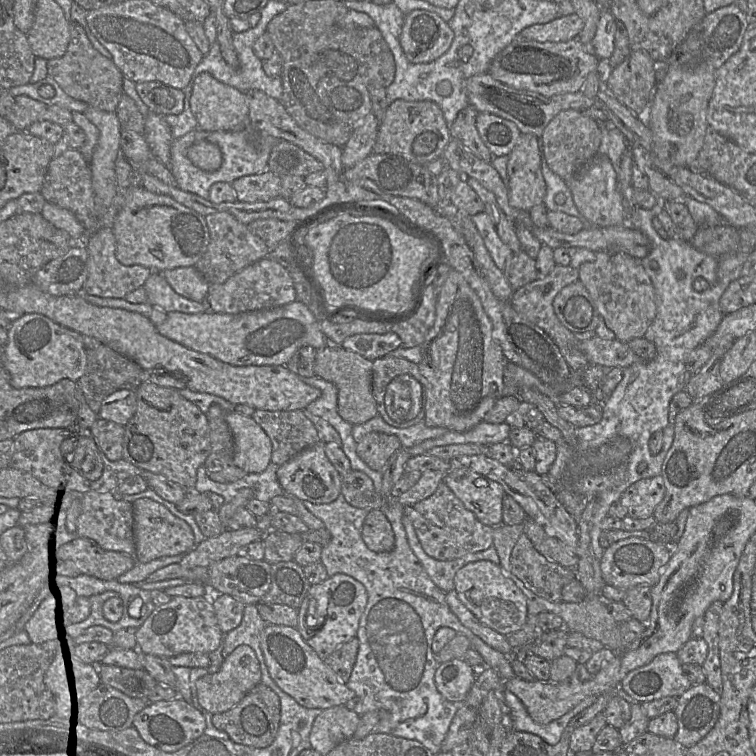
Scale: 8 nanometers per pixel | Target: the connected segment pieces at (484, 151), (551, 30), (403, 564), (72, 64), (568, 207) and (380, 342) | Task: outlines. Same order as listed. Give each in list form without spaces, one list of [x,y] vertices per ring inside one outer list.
[[[470,104],[462,109],[449,126],[450,134],[452,138],[459,140],[476,157],[491,162],[494,156],[481,139],[476,127],[477,114],[478,111]]]
[[[574,12],[544,23],[524,28],[518,38],[536,42],[564,42],[577,38],[583,28],[583,20]]]
[[[343,494],[328,504],[314,504],[303,501],[303,505],[314,516],[319,518],[331,535],[330,542],[323,547],[320,562],[326,568],[328,577],[342,573],[361,582],[368,593],[368,602],[360,619],[357,632],[359,651],[350,679],[346,683],[355,692],[364,706],[365,713],[379,710],[380,722],[373,733],[391,734],[397,737],[421,742],[434,755],[441,752],[441,744],[446,738],[450,725],[460,704],[446,700],[436,688],[435,673],[439,666],[437,657],[432,651],[432,641],[439,628],[448,627],[468,638],[471,648],[478,652],[485,666],[494,669],[507,681],[516,677],[511,667],[511,660],[503,653],[491,648],[470,629],[465,627],[451,611],[446,602],[446,593],[440,590],[430,579],[418,558],[411,550],[402,523],[405,507],[397,499],[385,498],[384,513],[389,520],[395,536],[395,546],[390,552],[371,551],[362,538],[364,520],[371,509],[361,509],[350,505]]]
[[[70,22],[70,41],[66,53],[60,58],[48,60],[48,76],[51,76],[70,97],[99,110],[116,112],[123,92],[124,76],[112,60],[104,57],[89,41],[84,28]]]
[[[541,137],[538,138],[538,149],[541,159],[541,171],[546,184],[546,194],[543,204],[548,211],[563,212],[583,220],[572,198],[572,193],[566,182],[556,175],[548,166],[543,150]]]
[[[390,331],[386,334],[356,334],[346,338],[340,346],[374,361],[401,347],[402,341]]]

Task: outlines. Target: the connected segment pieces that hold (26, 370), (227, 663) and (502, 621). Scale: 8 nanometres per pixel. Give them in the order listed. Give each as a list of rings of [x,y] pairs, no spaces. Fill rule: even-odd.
[[[39,313],[13,315],[1,365],[8,371],[11,385],[17,389],[50,386],[65,378],[76,382],[87,366],[83,335]]]
[[[240,645],[224,659],[219,671],[207,674],[197,680],[198,702],[212,715],[223,713],[234,707],[260,682],[260,664],[254,650],[248,645]]]
[[[486,560],[469,563],[456,573],[454,584],[459,600],[491,629],[509,636],[525,625],[528,618],[527,599],[505,576],[500,565]]]

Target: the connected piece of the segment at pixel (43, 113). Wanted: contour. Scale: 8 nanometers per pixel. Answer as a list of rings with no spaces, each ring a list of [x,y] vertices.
[[[20,95],[15,97],[13,109],[6,118],[17,131],[28,131],[28,128],[38,121],[50,121],[64,126],[73,122],[72,115],[71,111],[60,106]]]

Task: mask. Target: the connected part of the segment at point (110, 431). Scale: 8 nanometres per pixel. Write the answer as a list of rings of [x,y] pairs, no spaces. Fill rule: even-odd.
[[[98,418],[89,429],[97,446],[110,461],[123,458],[124,426]]]

